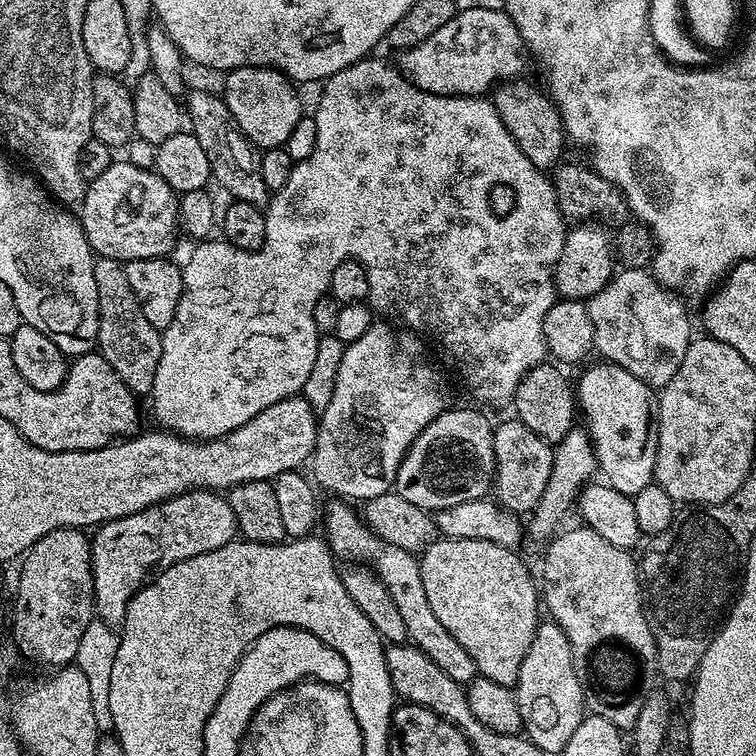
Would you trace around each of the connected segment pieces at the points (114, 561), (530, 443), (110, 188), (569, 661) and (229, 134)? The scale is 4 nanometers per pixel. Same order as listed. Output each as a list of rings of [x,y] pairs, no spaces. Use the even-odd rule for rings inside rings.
[[[216,490],[183,492],[146,510],[99,525],[96,537],[90,540],[95,615],[107,624],[123,625],[129,602],[149,580],[186,558],[226,546],[237,539],[238,531],[230,502]]]
[[[509,418],[494,428],[494,458],[496,459],[496,478],[494,496],[508,512],[517,514],[531,513],[536,503],[542,498],[542,490],[546,490],[546,482],[550,482],[552,469],[553,445],[547,444],[530,426],[520,420]]]
[[[114,162],[98,178],[87,181],[78,219],[97,257],[121,262],[167,257],[178,237],[178,196],[155,171]]]
[[[544,622],[536,629],[534,642],[522,658],[514,685],[518,710],[522,714],[523,735],[546,754],[563,753],[566,742],[586,715],[582,682],[574,670],[574,654],[566,634],[554,622]]]
[[[189,91],[186,96],[186,120],[192,135],[198,138],[206,158],[210,158],[212,180],[220,183],[229,192],[229,197],[237,201],[257,206],[267,205],[270,193],[266,182],[262,182],[260,152],[256,145],[248,141],[246,134],[242,134],[238,122],[234,122],[234,114],[230,114],[230,106],[226,106],[223,95]]]

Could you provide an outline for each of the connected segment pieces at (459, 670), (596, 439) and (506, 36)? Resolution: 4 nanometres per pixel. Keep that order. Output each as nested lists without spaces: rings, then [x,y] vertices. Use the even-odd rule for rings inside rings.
[[[336,498],[332,502],[329,508],[327,505],[323,509],[322,528],[324,524],[325,530],[328,531],[326,543],[331,548],[333,557],[341,561],[344,559],[344,562],[359,562],[368,565],[386,586],[386,590],[390,590],[390,596],[394,598],[394,606],[398,606],[398,611],[402,614],[402,619],[406,624],[407,639],[423,650],[431,660],[438,662],[439,668],[445,674],[450,674],[454,682],[465,686],[471,684],[478,675],[474,658],[470,658],[470,654],[462,650],[458,638],[454,638],[454,634],[450,634],[450,630],[446,630],[446,626],[438,622],[434,610],[430,610],[430,602],[426,602],[426,590],[422,586],[419,559],[413,553],[402,550],[402,546],[388,544],[379,536],[375,536],[365,524],[363,515],[357,509],[355,512],[351,508],[353,505],[347,499]]]
[[[611,362],[599,363],[589,363],[580,381],[575,381],[578,408],[596,448],[599,475],[614,490],[634,497],[638,490],[646,490],[646,486],[654,483],[658,396],[649,384],[630,374],[630,370]]]
[[[459,9],[442,30],[430,34],[426,42],[413,48],[405,48],[399,53],[398,67],[412,83],[427,92],[439,96],[484,96],[497,86],[521,75],[524,68],[526,49],[520,32],[514,26],[508,13],[498,9]]]

